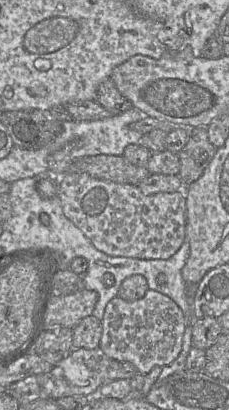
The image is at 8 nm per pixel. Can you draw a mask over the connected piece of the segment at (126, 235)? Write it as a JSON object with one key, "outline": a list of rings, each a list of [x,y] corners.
{"outline":[[[65,173],[57,178],[57,196],[60,198],[64,215],[77,226],[92,244],[100,251],[110,256],[132,257],[138,259],[168,259],[173,256],[186,240],[186,197],[185,187],[183,191],[174,193],[144,194],[138,185],[120,184],[109,180],[93,178],[87,173]]]}

